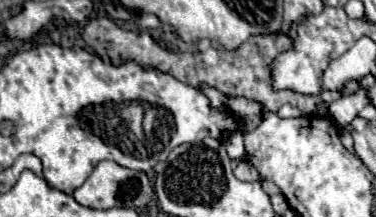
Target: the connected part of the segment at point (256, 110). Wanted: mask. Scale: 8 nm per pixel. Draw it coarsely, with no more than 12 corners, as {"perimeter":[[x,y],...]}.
{"perimeter":[[229,96],[229,108],[239,116],[261,116],[263,104]]}

